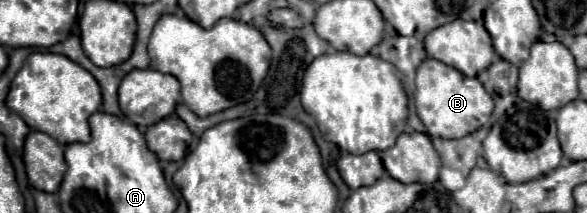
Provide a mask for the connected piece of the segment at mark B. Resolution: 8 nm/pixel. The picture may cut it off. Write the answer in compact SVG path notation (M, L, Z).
M427 58L417 68L415 108L429 136L463 138L479 130L489 120L493 112L493 98L477 78L465 78L459 70L453 70L451 66L445 66L435 58Z

